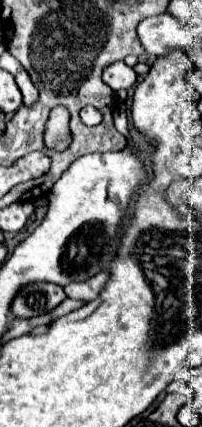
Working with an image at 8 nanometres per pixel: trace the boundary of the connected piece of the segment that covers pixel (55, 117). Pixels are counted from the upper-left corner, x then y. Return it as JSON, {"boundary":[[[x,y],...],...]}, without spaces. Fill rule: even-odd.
{"boundary":[[[55,107],[49,113],[49,121],[43,133],[43,143],[47,149],[65,151],[71,145],[71,129],[69,129],[69,111],[65,107]]]}

